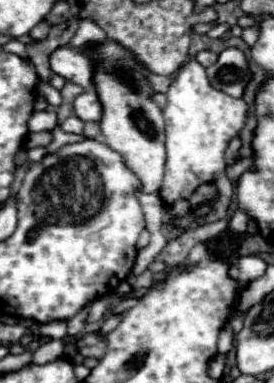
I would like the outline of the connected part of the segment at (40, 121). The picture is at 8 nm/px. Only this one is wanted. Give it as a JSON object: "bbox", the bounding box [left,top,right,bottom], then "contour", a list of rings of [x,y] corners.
{"bbox":[28,111,56,133],"contour":[[[34,111],[30,121],[28,121],[28,129],[30,133],[40,133],[40,131],[52,131],[56,127],[56,115],[50,111]]]}

